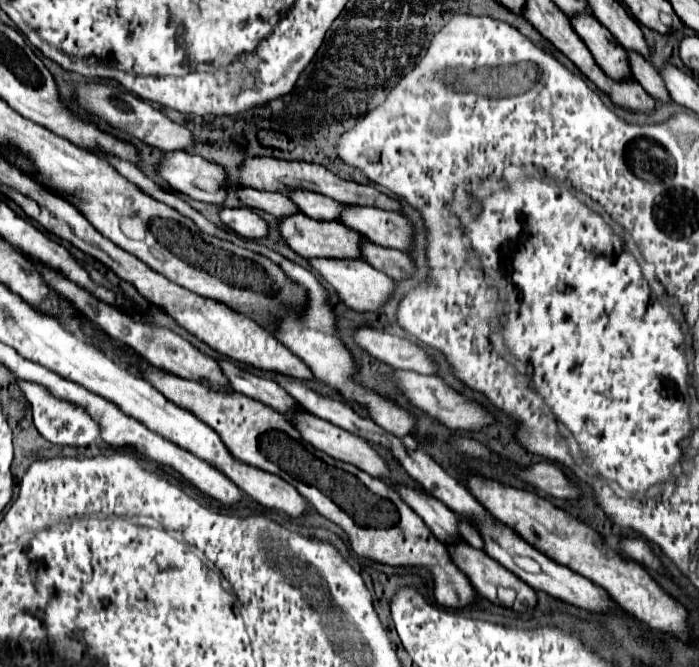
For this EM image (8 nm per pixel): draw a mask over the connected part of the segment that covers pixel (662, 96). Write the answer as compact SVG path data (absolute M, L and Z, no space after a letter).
M628 51L628 59L630 59L634 79L640 81L640 85L646 89L646 93L652 95L660 103L670 103L670 93L668 93L668 89L664 89L664 81L660 77L660 73L652 67L652 63L634 51Z

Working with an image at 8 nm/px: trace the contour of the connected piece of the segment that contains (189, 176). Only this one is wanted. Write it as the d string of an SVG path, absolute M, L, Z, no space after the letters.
M170 151L164 155L160 165L160 177L178 193L188 195L190 199L202 201L202 203L214 203L222 205L226 201L226 195L222 189L226 187L226 171L222 165L216 165L212 161L202 159L200 155L190 155L186 151Z

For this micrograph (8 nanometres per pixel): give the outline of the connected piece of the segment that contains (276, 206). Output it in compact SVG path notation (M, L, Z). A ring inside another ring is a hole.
M242 187L242 189L236 189L236 195L246 207L262 209L280 219L300 213L300 209L296 209L296 205L292 205L292 201L286 199L282 193L270 193L270 191L258 191L252 187Z

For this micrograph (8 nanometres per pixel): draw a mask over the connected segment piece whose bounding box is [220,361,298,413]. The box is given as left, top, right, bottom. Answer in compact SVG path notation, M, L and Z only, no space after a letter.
M222 361L220 367L226 373L226 377L230 379L234 391L244 393L244 395L268 405L278 413L284 413L284 409L288 409L288 405L298 403L294 397L288 397L288 393L284 393L284 389L280 389L280 385L276 385L276 381L252 375L248 371L240 371L230 361Z

